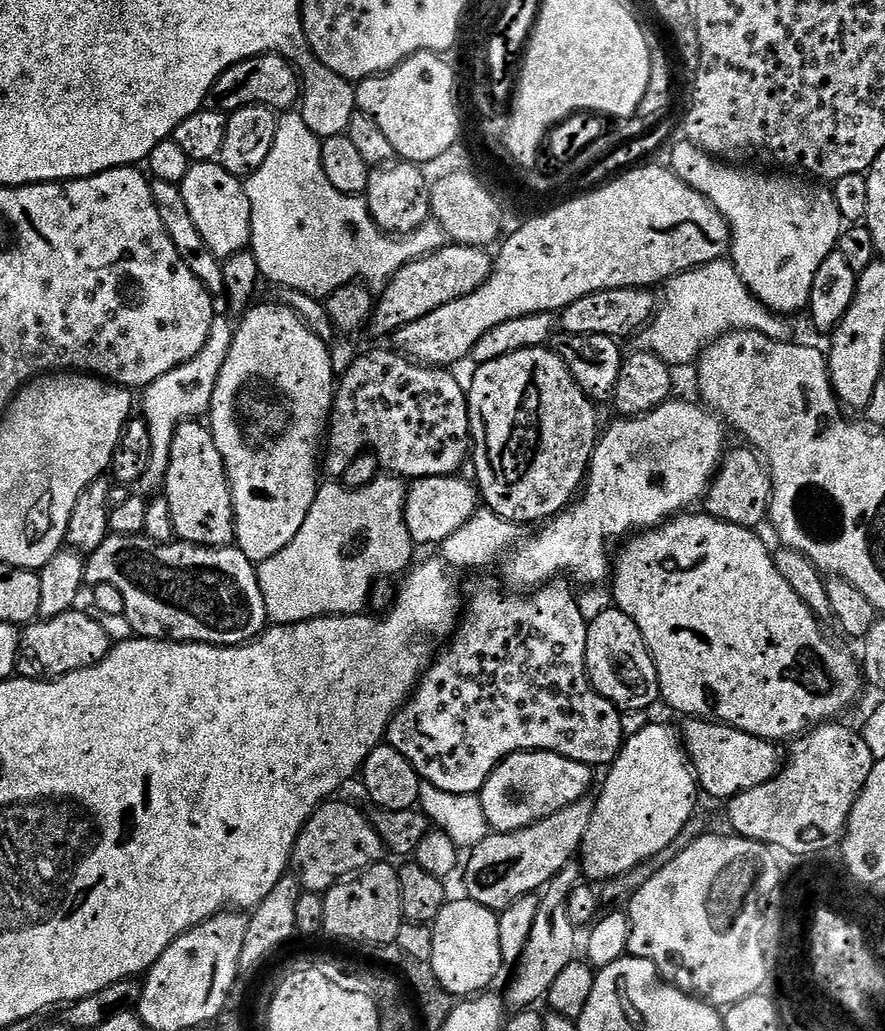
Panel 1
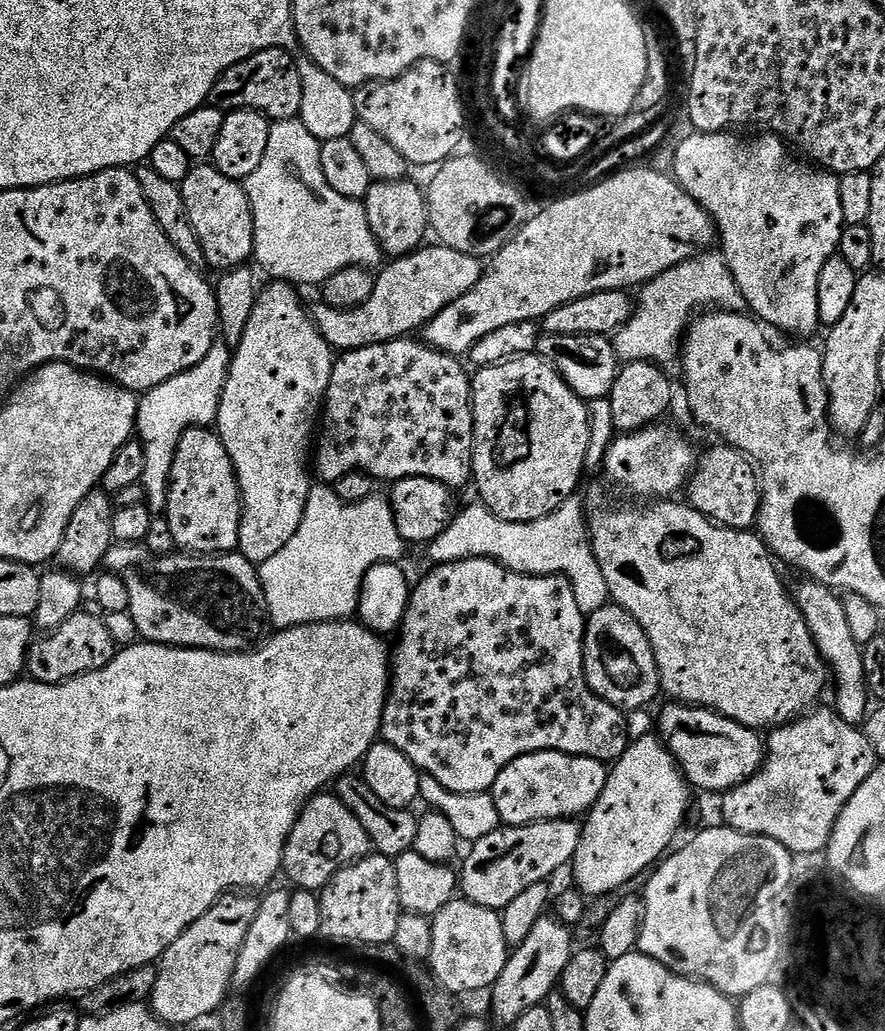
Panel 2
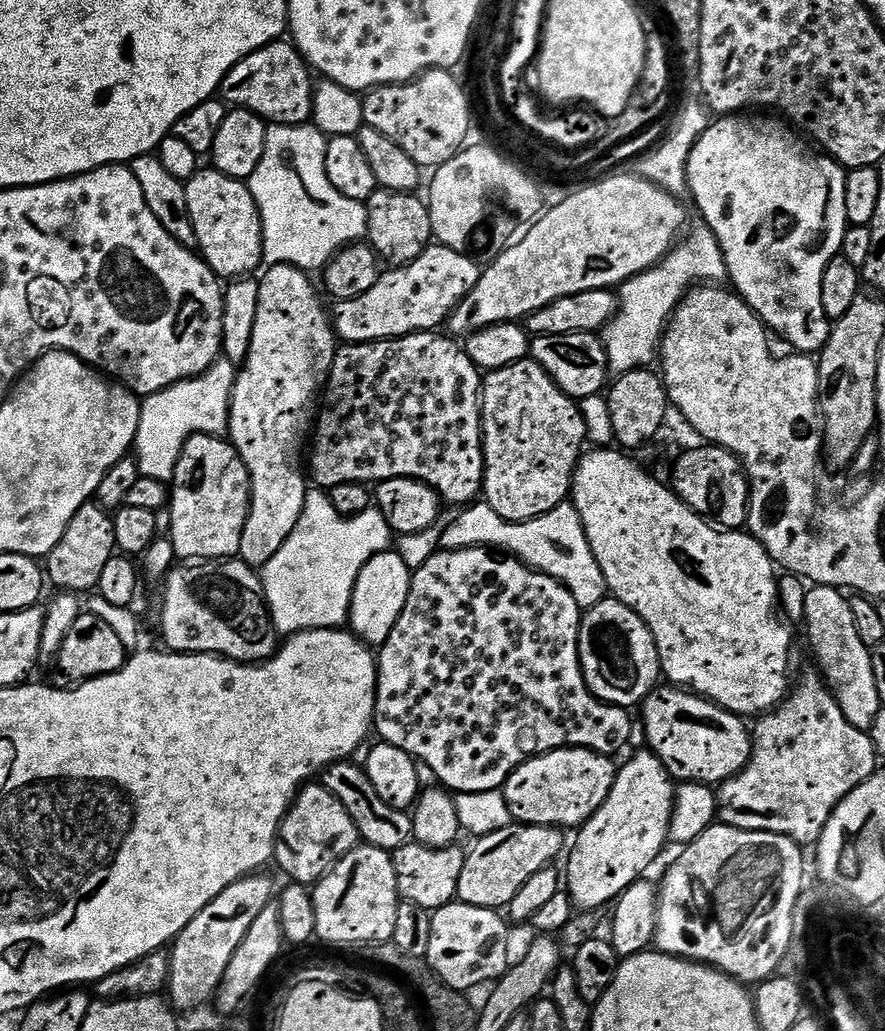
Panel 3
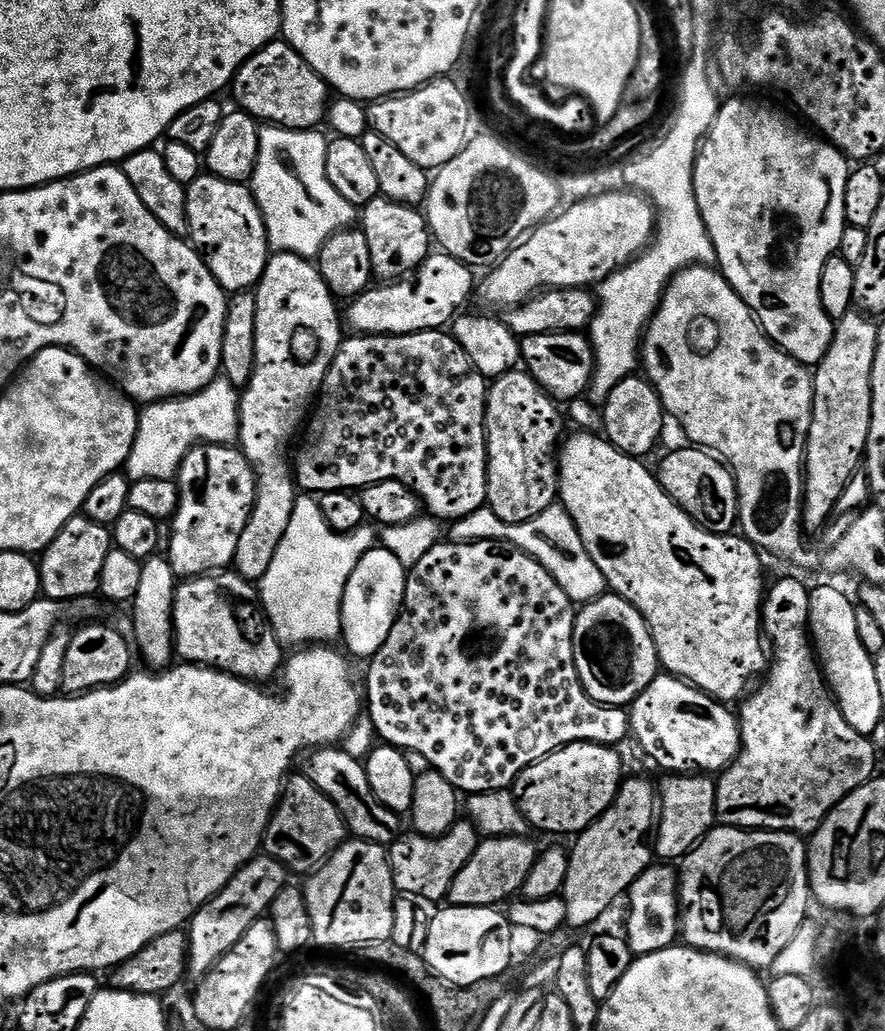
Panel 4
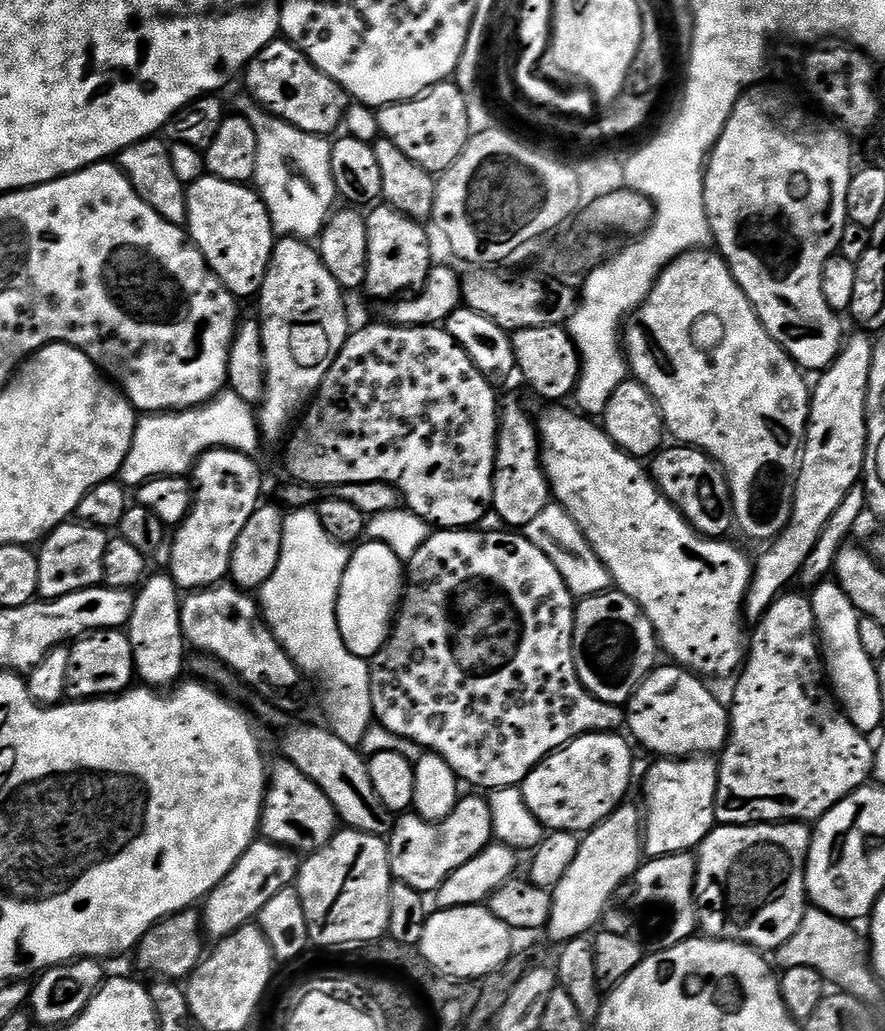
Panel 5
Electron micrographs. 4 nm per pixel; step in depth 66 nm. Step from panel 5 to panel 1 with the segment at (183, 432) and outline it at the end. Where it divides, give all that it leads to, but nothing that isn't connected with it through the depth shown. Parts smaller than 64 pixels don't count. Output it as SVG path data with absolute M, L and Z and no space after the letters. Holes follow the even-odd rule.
M220 318L213 319L210 334L206 338L206 346L198 350L190 362L170 370L170 374L162 374L147 388L143 389L144 412L142 418L150 430L150 466L146 474L142 474L138 485L139 495L152 498L164 487L164 475L170 462L170 442L174 440L174 430L183 420L194 420L203 417L214 398L214 386L218 386L218 374L222 370L222 362L226 362L226 354L232 345L230 324Z

